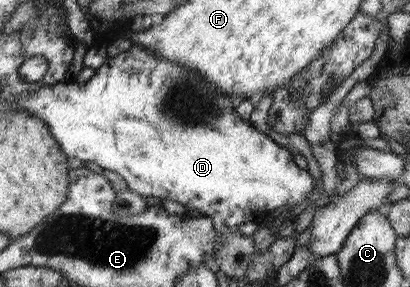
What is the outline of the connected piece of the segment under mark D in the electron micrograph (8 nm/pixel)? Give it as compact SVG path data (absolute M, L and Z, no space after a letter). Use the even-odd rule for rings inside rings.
M132 44L129 50L121 52L116 57L110 58L93 71L94 74L86 82L78 82L76 80L55 85L43 85L36 88L35 91L25 93L25 103L23 109L31 115L38 117L50 130L55 141L59 143L60 148L67 153L72 161L93 161L103 167L107 172L115 171L119 173L127 182L128 189L138 193L140 196L153 196L165 199L173 199L187 209L187 213L198 211L208 216L214 224L217 235L233 234L238 232L238 226L251 221L252 215L261 215L270 211L282 211L303 204L303 202L313 193L315 185L311 174L308 170L301 169L292 158L292 154L286 147L281 147L274 142L268 135L253 127L247 120L243 120L236 112L236 108L231 102L230 95L214 91L214 87L204 81L202 77L194 69L185 69L180 65L175 65L170 61L158 59L152 49L145 49L141 45Z

